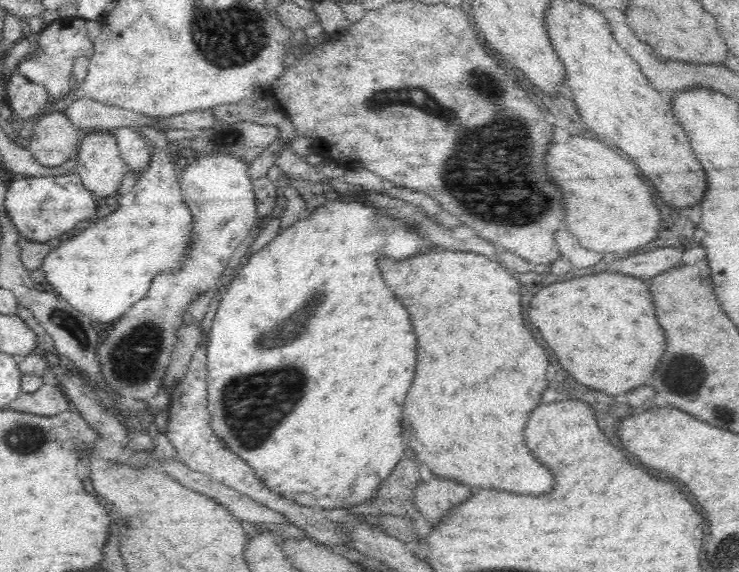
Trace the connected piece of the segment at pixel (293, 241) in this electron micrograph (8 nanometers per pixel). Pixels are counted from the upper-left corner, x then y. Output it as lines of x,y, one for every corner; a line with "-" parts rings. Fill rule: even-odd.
328,200
318,206
316,211
298,218
295,224
289,224
287,229
282,229
270,244
254,252
248,263
239,268
238,276
234,278
224,298
220,300
206,350
210,428
214,429
214,433
234,451
234,454
254,468
254,473
264,485
281,494
285,499
307,507
320,507
326,510
350,508
376,496
382,480
390,476
390,472
402,458
404,444
400,438
402,434
400,420
402,420
402,406
416,372
416,334
412,326
408,326
410,314
406,306
402,306
402,302
386,300
386,286
380,280
378,258
390,256
394,260
406,261
412,259
414,254
430,248
432,246
430,244
426,246
426,242
420,241
418,232
412,231
412,227
407,226
406,222
392,220
390,216
382,214
373,206
368,206
366,202
-
260,408
266,410
264,414
268,420
266,426
262,428
262,440
260,440

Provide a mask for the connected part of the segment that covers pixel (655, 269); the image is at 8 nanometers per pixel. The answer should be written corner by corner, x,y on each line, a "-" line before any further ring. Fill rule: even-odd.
658,247
650,252
630,253
627,258
616,262
618,272
650,281
650,278
672,270
674,266
683,264
685,247

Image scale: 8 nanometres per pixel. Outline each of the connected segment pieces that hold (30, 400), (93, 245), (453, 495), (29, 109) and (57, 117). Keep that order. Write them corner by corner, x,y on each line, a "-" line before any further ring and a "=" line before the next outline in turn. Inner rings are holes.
46,386
33,393
20,393
7,408
30,414
54,416
72,406
62,388
=
148,126
139,128
142,137
147,138
153,148
149,167
130,192
120,198
116,211
94,221
78,236
61,242
57,249
50,250
40,269
54,292
97,322
114,322
126,314
148,294
156,276
180,270
190,252
193,217
183,200
165,132
-
184,246
186,256
174,256
=
432,476
428,481
419,481
413,490
411,506
418,508
430,526
438,526
442,518
458,504
472,498
472,490
450,478
=
17,68
8,76
2,100
9,103
15,120
20,121
36,117
51,102
45,86
30,82
=
62,111
39,115
36,119
28,147
36,161
48,167
57,167
69,161
76,154
81,132

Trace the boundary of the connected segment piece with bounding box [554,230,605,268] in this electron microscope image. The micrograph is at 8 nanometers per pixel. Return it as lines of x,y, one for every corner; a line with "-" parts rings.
558,230
554,234
556,247
560,249
560,254
573,264
573,268
588,268
598,264
605,257
604,253
590,250
580,244
574,233
568,230

